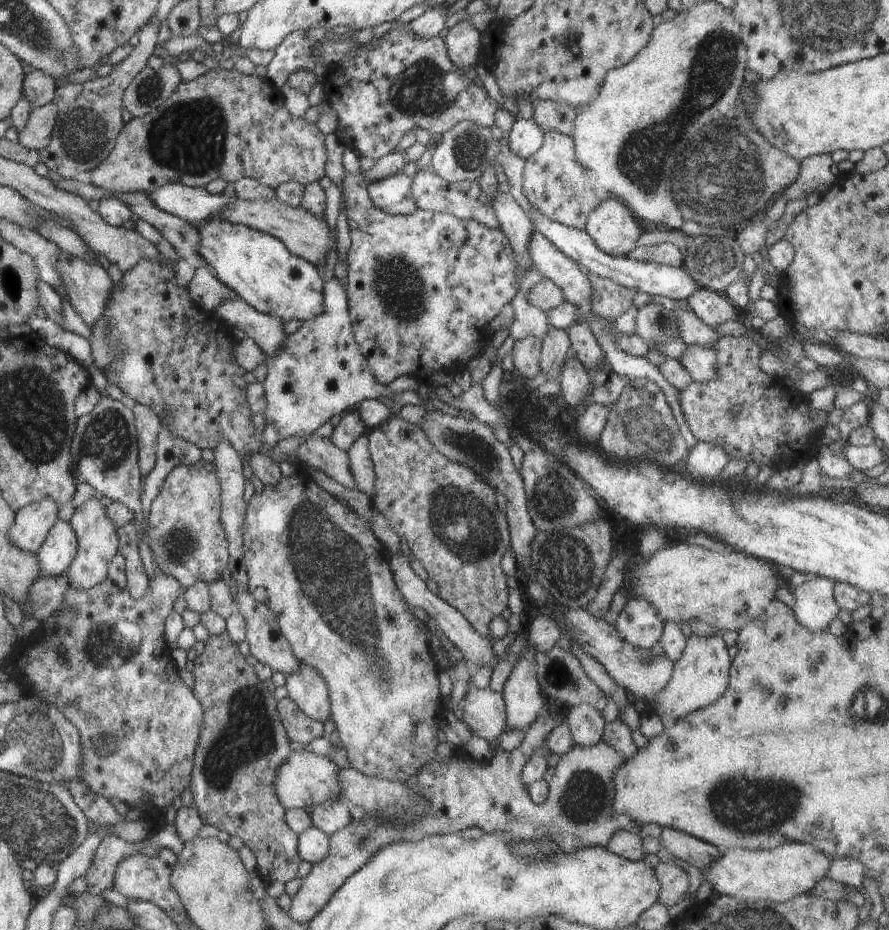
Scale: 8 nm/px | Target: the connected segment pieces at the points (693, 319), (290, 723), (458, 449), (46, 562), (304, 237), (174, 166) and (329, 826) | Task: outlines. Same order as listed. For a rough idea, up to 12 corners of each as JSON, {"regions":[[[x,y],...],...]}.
{"regions":[[[674,310],[679,316],[683,344],[713,350],[717,332],[694,313]],[[290,697],[277,709],[290,740],[307,745],[324,736]],[[427,412],[436,450],[508,499],[512,554],[542,609],[555,598],[531,557],[537,530],[508,448],[479,421]],[[58,519],[37,552],[41,576],[67,574],[78,550]],[[234,198],[218,217],[270,233],[316,268],[335,244],[324,217],[276,198]],[[210,70],[118,133],[112,192],[319,181],[325,134]],[[341,799],[312,805],[312,825],[328,836],[353,818]]]}

